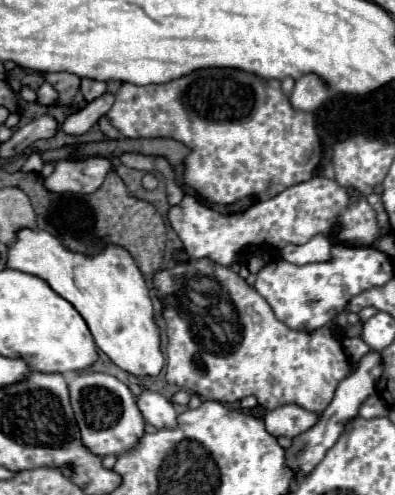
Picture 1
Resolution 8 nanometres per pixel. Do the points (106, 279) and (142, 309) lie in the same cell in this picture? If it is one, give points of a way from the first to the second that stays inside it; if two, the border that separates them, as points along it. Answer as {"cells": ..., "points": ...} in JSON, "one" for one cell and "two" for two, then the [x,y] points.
{"cells":"one","points":[[137,313]]}

